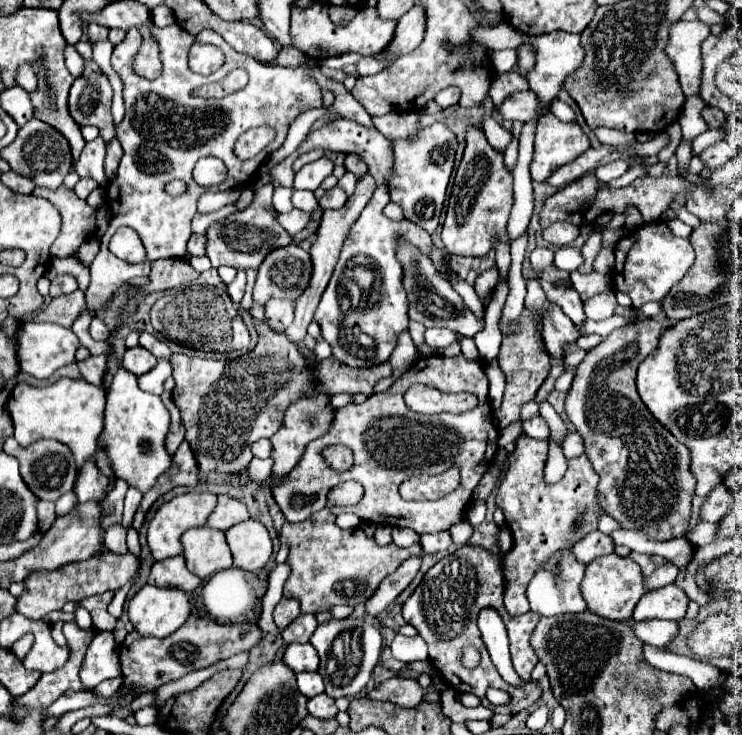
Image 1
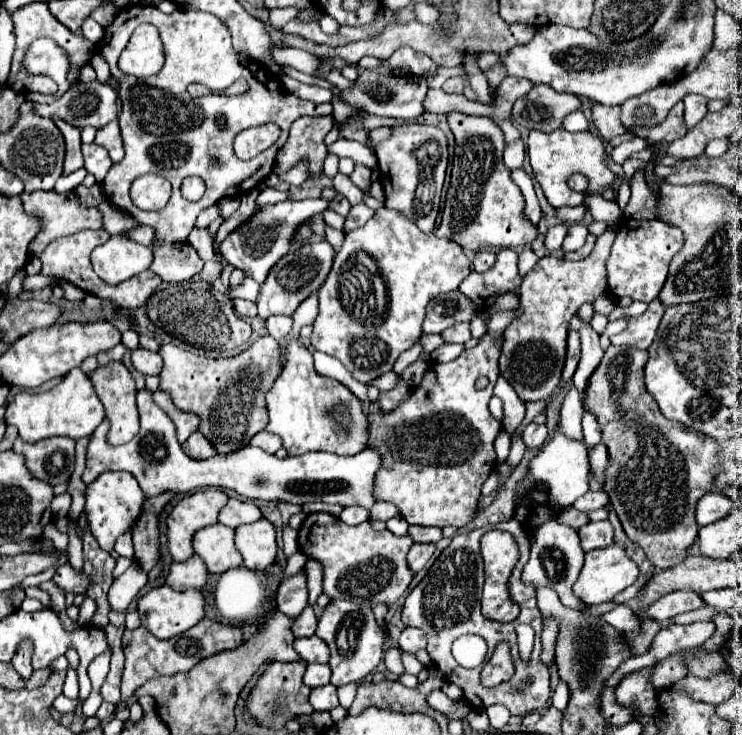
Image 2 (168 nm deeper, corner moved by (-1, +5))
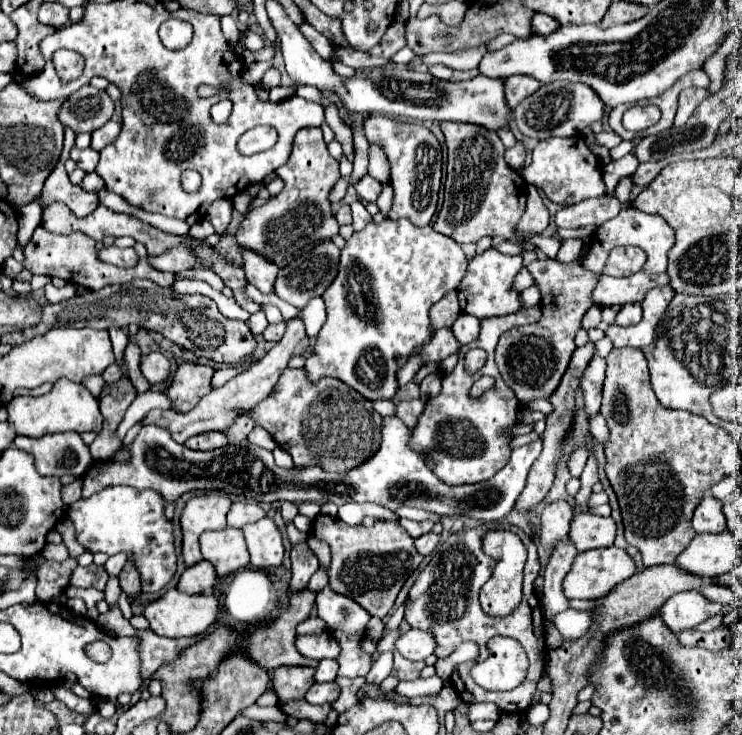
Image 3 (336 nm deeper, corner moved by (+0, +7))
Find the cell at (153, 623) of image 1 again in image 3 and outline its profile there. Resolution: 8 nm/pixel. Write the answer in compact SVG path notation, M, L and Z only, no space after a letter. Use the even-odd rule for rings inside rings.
M171 588L155 602L149 602L145 606L143 616L147 618L149 628L155 634L167 636L167 638L181 638L181 636L203 634L217 620L217 610L219 610L219 602L213 594L191 594L189 596L185 592L179 592L177 588Z

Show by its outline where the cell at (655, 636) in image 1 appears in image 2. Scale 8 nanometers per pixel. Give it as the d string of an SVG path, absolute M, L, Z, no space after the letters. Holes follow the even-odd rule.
M696 622L696 624L672 624L662 628L654 638L654 644L647 653L629 658L623 662L605 682L605 687L616 687L622 678L630 672L650 666L664 660L672 654L678 654L686 648L702 646L714 632L714 622Z

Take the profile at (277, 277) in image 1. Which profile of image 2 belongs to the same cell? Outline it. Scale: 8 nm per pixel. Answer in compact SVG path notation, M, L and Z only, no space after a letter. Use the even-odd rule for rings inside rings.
M326 240L302 244L300 250L292 250L284 258L280 258L274 270L270 270L266 282L262 284L260 298L258 298L258 318L266 320L272 314L292 316L300 302L304 302L312 292L318 292L322 288L322 284L330 274L332 260L334 260L334 248Z

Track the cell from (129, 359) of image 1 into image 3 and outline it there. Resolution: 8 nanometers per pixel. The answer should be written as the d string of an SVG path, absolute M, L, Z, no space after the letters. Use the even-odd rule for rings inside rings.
M149 352L141 360L141 372L151 384L165 382L169 378L169 368L171 368L171 364L165 358L165 354L161 354L161 352Z

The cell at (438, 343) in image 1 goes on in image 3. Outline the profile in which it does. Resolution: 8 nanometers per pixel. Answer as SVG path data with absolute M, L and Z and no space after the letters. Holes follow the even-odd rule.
M463 312L463 314L457 318L457 322L451 326L451 330L453 330L457 342L459 342L461 346L465 346L465 344L473 342L473 340L479 336L479 320L477 320L475 316L469 316L469 314Z

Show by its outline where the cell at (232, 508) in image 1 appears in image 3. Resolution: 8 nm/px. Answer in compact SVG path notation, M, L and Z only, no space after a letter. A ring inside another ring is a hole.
M233 502L227 512L227 526L231 528L243 528L245 524L257 522L265 516L265 510L257 504L245 504L245 502Z

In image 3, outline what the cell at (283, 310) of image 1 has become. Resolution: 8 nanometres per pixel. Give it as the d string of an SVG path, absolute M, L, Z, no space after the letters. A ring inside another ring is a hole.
M285 322L269 324L269 326L265 328L265 332L263 332L263 338L265 338L265 340L273 340L273 342L277 342L277 340L281 340L283 332L285 332Z

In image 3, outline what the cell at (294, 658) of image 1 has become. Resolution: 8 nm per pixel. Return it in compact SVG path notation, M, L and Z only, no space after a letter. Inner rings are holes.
M329 632L319 634L319 636L297 636L295 646L303 656L315 658L315 660L339 656L339 644L333 640Z

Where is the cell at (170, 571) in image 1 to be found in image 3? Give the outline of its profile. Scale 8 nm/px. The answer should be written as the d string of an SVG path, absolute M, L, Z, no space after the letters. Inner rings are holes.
M201 560L195 566L185 568L177 582L177 590L185 594L199 594L199 592L211 592L217 582L217 572L211 562Z

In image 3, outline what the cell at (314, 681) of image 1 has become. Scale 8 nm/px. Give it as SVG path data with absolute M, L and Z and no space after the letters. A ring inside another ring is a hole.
M321 660L315 668L315 682L333 682L337 676L337 662L335 660Z

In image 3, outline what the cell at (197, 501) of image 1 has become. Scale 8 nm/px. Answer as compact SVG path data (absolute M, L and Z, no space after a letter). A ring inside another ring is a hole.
M223 492L193 496L181 514L183 530L183 560L187 566L193 566L201 560L199 536L205 530L223 530L227 528L225 514L231 506L231 498Z

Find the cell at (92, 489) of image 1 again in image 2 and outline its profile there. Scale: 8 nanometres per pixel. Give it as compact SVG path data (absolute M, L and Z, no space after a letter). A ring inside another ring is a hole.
M110 472L110 474L102 474L102 478L94 480L88 488L86 488L86 506L84 506L84 516L88 522L90 532L94 534L96 542L100 544L102 550L110 552L114 548L114 542L128 530L134 528L136 520L142 514L142 504L144 504L146 496L140 490L138 482L126 474L126 472Z

